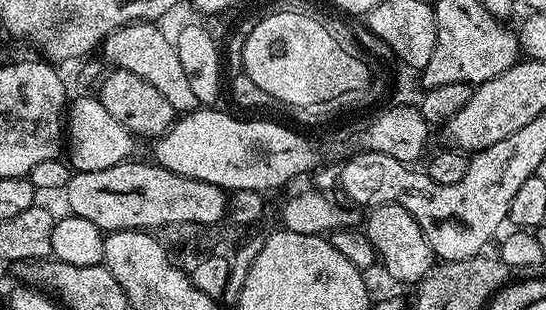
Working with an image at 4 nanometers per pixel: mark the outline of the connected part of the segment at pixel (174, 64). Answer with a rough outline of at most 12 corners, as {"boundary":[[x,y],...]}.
{"boundary":[[150,22],[104,38],[109,67],[134,72],[174,104],[201,103],[175,41]]}

